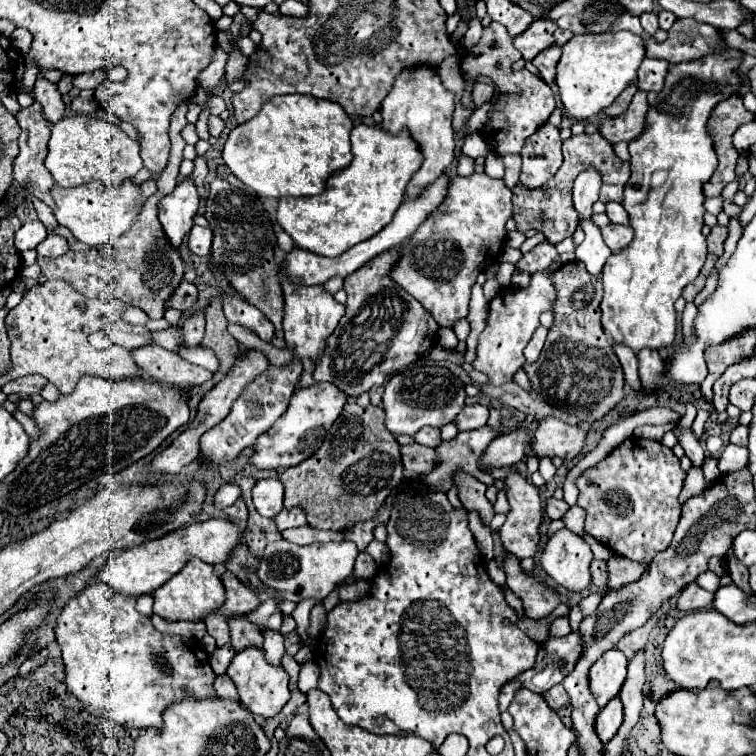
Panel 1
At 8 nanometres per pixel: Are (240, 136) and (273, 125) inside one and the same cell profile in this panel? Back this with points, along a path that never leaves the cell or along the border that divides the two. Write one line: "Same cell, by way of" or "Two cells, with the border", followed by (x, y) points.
Same cell, by way of (258, 140)

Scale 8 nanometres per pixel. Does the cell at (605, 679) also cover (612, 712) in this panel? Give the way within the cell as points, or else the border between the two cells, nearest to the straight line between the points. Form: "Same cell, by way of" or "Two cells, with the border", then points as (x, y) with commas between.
Two cells, with the border (601, 709), (604, 708), (604, 706), (606, 706), (606, 704), (608, 704), (608, 702), (612, 700), (612, 698), (619, 696)

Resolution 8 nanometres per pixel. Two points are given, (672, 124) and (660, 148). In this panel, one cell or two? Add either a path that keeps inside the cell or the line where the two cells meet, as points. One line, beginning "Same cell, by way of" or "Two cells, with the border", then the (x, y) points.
Same cell, by way of (662, 127)

